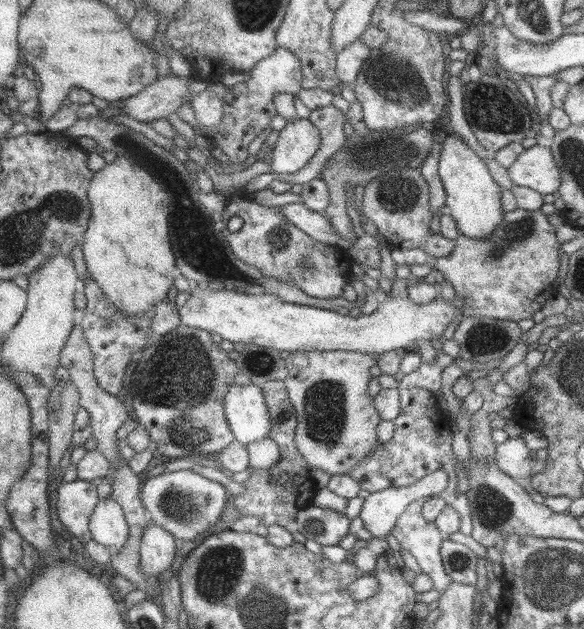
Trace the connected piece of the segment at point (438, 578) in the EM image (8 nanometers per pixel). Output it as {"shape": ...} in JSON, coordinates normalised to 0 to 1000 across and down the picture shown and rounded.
{"shape":[[[728,793],[714,795],[680,824],[670,851],[683,862],[688,873],[697,873],[740,924],[740,935],[752,943],[772,928],[772,917],[762,911],[753,870],[762,852],[753,847],[743,831],[735,831],[723,820],[721,806]]]}

